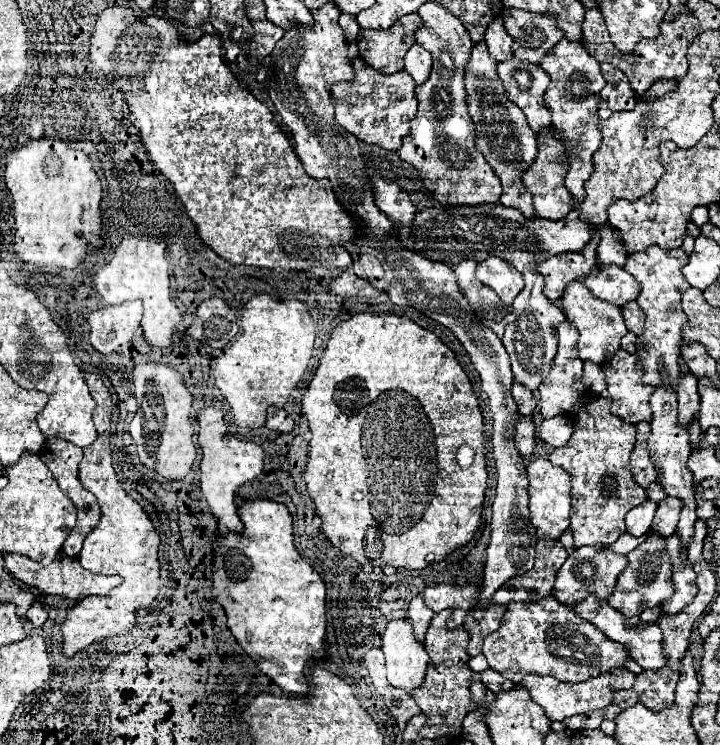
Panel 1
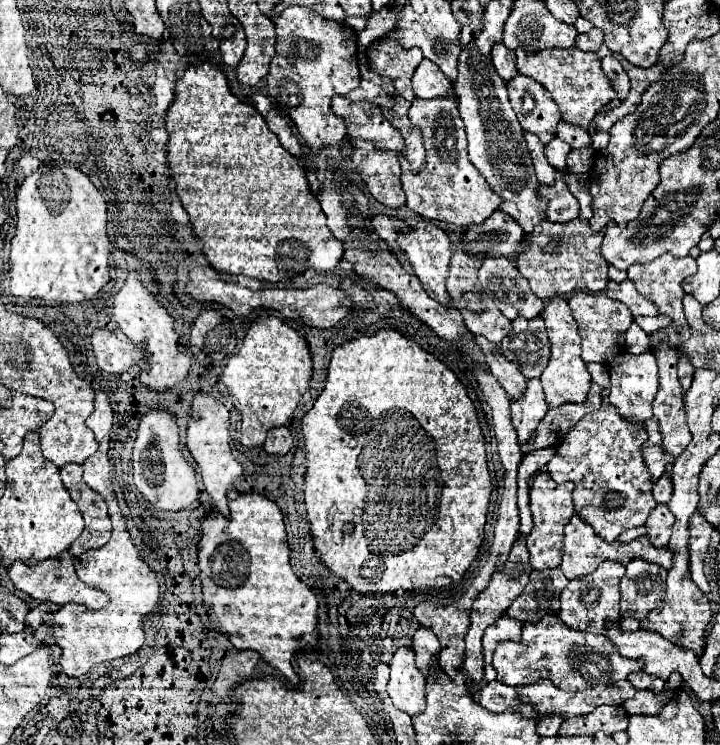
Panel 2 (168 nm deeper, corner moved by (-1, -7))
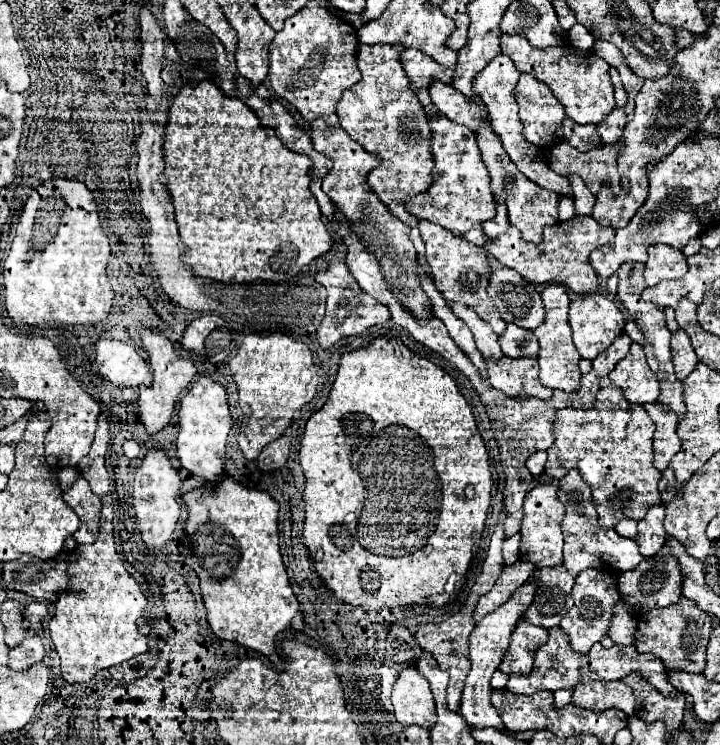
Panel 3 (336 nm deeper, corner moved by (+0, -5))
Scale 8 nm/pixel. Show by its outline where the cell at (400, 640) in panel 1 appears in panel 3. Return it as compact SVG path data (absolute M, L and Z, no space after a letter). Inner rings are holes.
M414 667L402 669L392 689L392 705L396 721L404 727L418 725L432 729L436 723L436 709L430 685Z

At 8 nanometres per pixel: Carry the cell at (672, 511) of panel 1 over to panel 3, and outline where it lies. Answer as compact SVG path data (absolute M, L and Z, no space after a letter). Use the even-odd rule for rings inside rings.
M664 505L652 507L642 521L638 521L638 535L634 541L640 547L640 553L648 559L654 557L660 547L666 543L666 531L664 531Z

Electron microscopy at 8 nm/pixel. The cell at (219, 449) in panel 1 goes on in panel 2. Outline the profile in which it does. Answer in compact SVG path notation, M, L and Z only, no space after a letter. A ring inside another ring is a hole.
M197 395L191 403L191 421L187 425L187 447L195 459L195 463L201 469L203 483L207 487L207 493L215 505L215 509L227 517L229 515L229 505L227 505L227 491L231 485L243 477L243 465L233 457L227 438L230 429L230 413L219 401L207 397L207 395Z

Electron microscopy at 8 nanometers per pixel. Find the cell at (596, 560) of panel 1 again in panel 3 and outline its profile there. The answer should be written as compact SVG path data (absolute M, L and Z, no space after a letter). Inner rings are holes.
M586 569L576 577L576 583L572 587L572 597L574 597L574 607L568 611L568 615L562 619L560 629L568 637L570 649L582 655L588 655L594 643L598 643L610 625L612 619L612 609L618 603L618 587L616 587L616 575L610 575L608 571L602 569Z

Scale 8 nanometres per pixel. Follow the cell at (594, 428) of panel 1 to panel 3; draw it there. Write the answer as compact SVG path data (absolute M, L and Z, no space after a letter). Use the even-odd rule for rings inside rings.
M610 385L600 389L592 409L560 409L554 419L554 443L546 451L546 475L562 479L570 469L578 469L590 483L598 523L614 527L622 519L640 521L650 507L660 505L658 481L662 473L652 467L654 423L642 405L626 403L622 389Z

